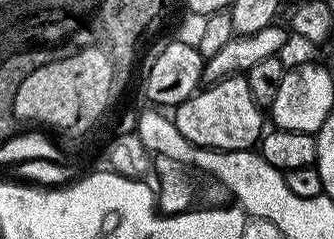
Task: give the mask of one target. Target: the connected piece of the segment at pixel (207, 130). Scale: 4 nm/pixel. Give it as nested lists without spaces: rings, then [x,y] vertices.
[[[245,74],[229,75],[218,83],[203,86],[172,111],[178,132],[194,146],[209,147],[211,151],[251,150],[264,134],[262,115],[263,108],[252,97]]]

